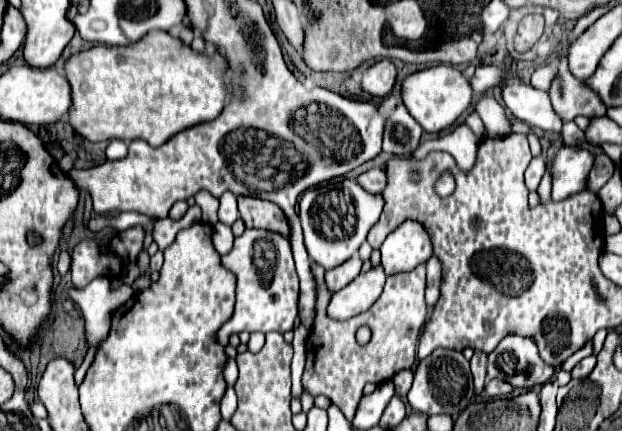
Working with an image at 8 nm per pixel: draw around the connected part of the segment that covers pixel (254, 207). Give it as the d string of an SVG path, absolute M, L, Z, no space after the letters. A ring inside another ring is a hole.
M237 197L237 203L239 203L239 215L245 227L275 231L275 233L281 233L283 237L291 235L289 221L275 203L255 199L255 197Z

